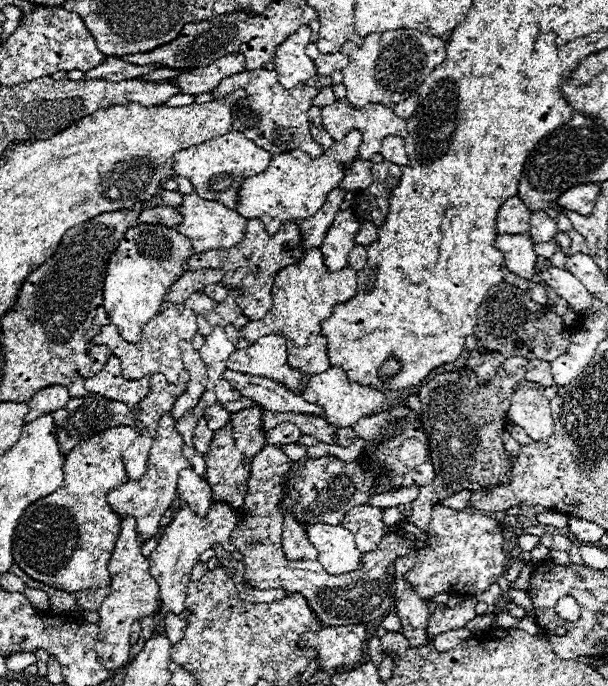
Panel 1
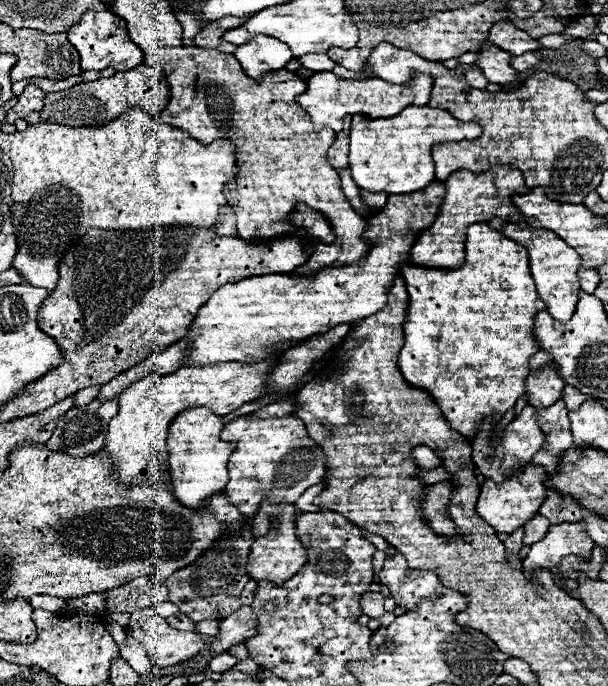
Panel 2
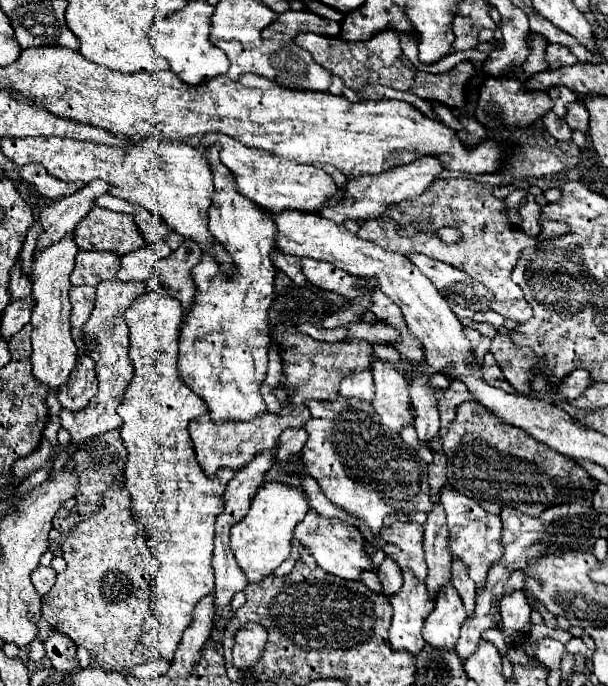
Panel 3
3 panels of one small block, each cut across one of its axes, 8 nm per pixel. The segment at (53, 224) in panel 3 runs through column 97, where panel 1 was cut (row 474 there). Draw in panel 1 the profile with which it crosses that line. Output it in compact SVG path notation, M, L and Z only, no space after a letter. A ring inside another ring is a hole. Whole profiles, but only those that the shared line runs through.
M192 468L180 472L178 480L178 498L186 502L198 516L204 516L212 504L212 488L206 484L206 478L198 476Z

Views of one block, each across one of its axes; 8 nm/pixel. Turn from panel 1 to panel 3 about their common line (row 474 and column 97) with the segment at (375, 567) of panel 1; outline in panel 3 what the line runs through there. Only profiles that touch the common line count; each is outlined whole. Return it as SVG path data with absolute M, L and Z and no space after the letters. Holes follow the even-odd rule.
M80 250L76 254L76 266L70 276L74 286L98 286L102 280L112 280L120 270L120 256L116 252Z

